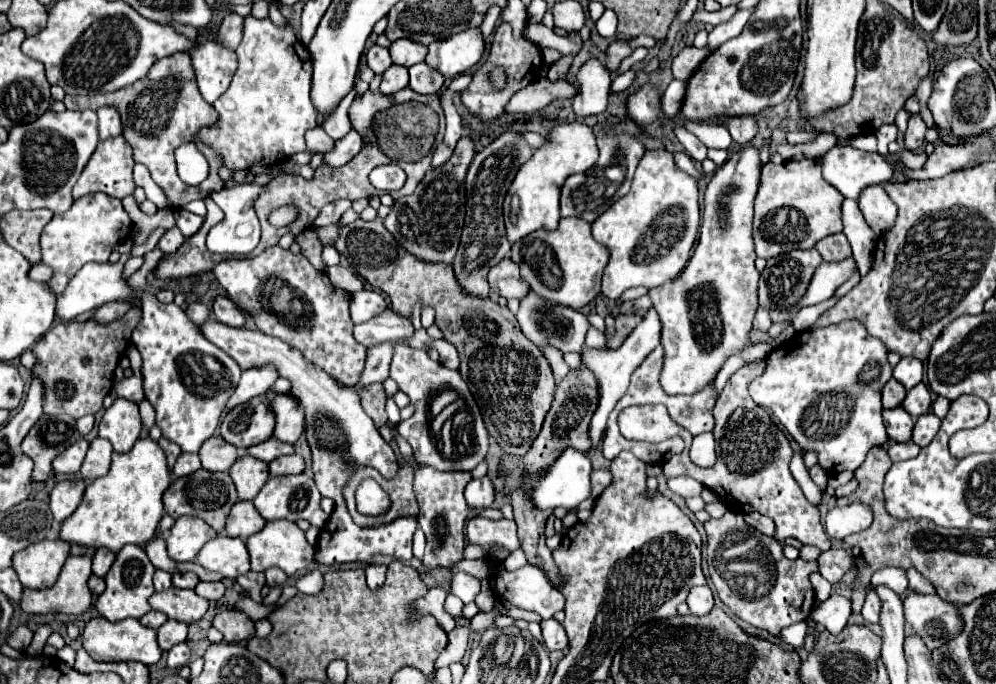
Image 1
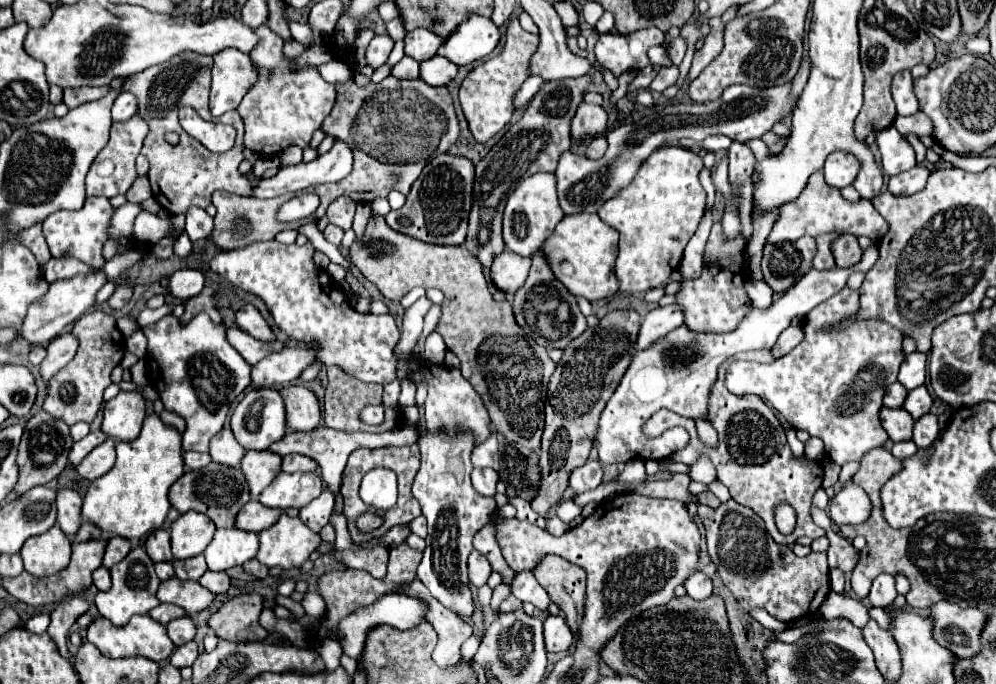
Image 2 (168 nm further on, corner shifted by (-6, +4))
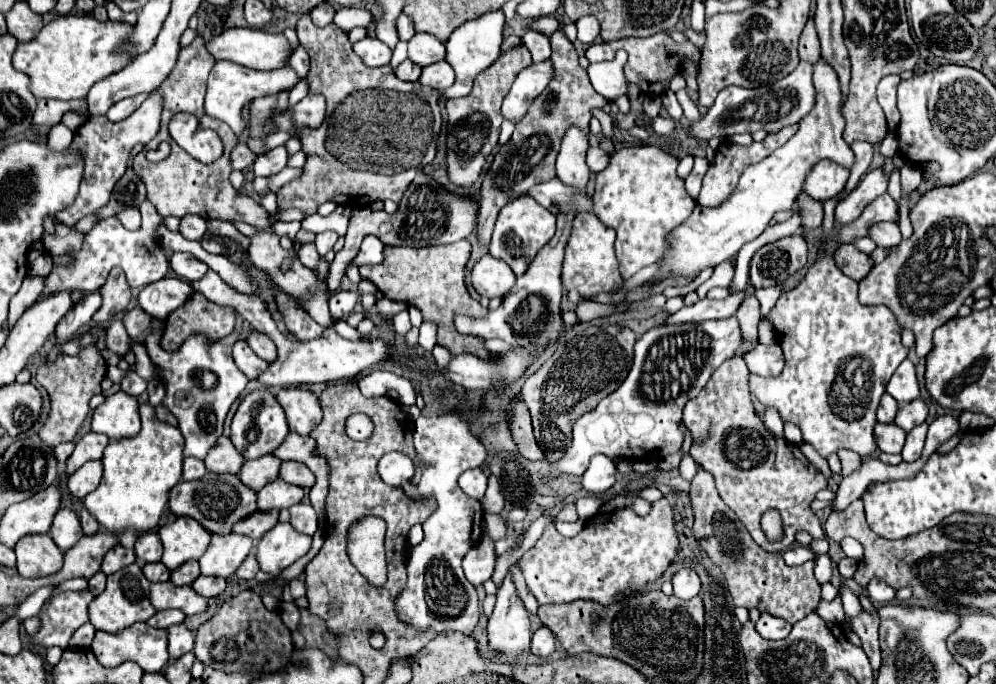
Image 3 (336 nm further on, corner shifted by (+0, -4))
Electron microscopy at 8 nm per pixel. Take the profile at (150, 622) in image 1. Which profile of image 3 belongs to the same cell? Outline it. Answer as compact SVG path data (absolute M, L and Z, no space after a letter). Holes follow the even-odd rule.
M161 610L157 614L153 614L147 624L151 628L169 628L173 624L181 624L185 620L185 614L181 610Z

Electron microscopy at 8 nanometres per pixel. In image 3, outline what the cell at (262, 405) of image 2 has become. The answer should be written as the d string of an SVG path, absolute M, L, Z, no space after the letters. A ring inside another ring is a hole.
M255 390L255 392L247 394L243 398L243 402L239 404L239 408L233 416L233 422L231 422L231 442L245 460L271 454L277 446L281 446L281 442L285 440L287 434L289 434L289 426L287 426L283 408L275 400L275 396L267 390Z

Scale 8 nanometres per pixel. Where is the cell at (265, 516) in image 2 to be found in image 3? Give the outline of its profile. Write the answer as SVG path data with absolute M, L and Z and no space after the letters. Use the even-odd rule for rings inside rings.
M257 510L251 516L239 520L233 526L233 532L245 534L245 536L249 536L253 540L259 540L267 530L271 530L277 524L277 516L279 516L277 510L269 510L269 512L259 512Z

